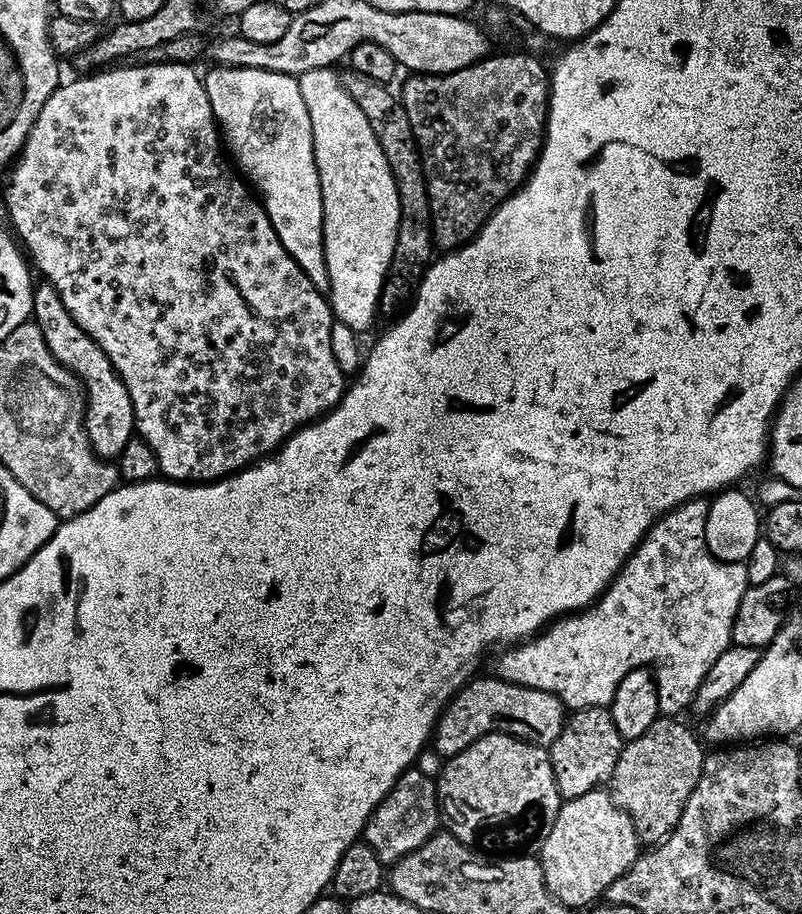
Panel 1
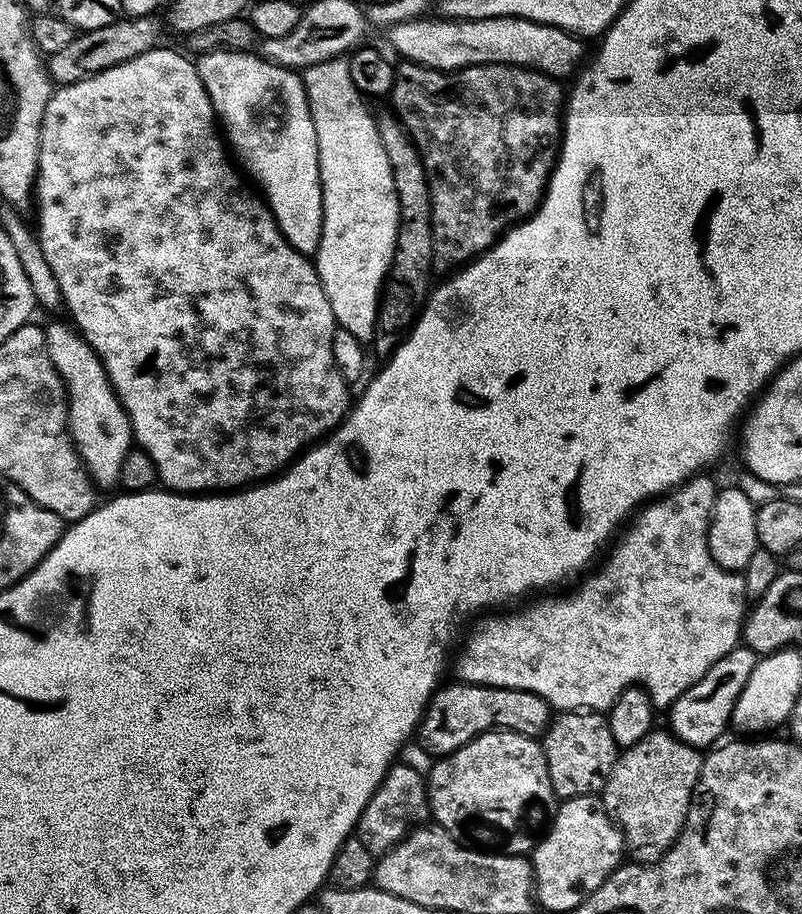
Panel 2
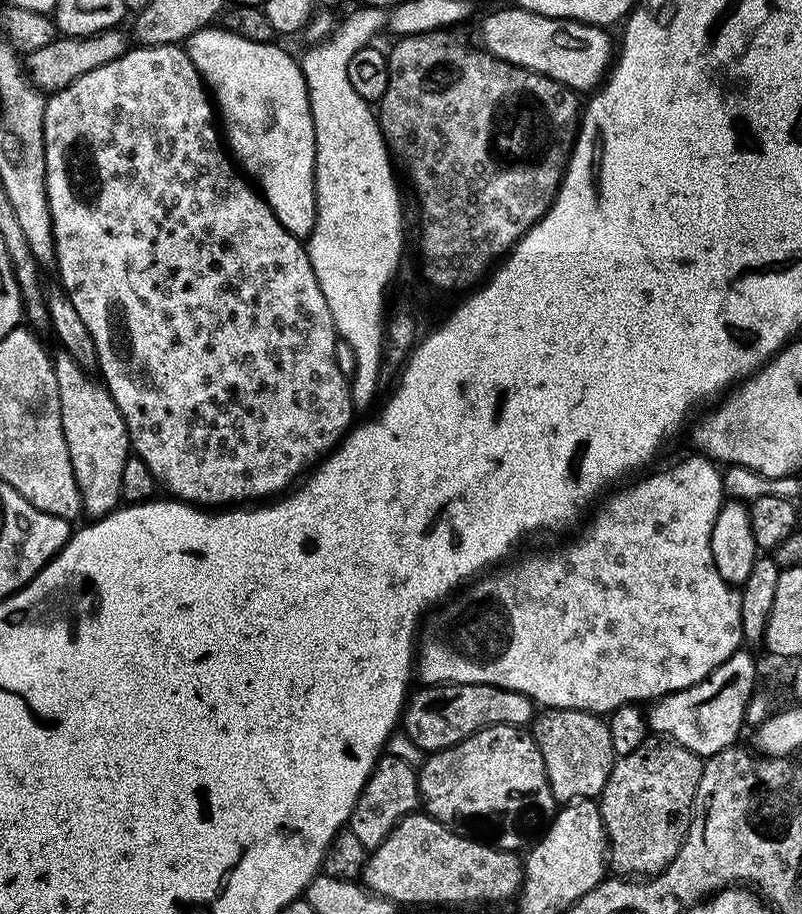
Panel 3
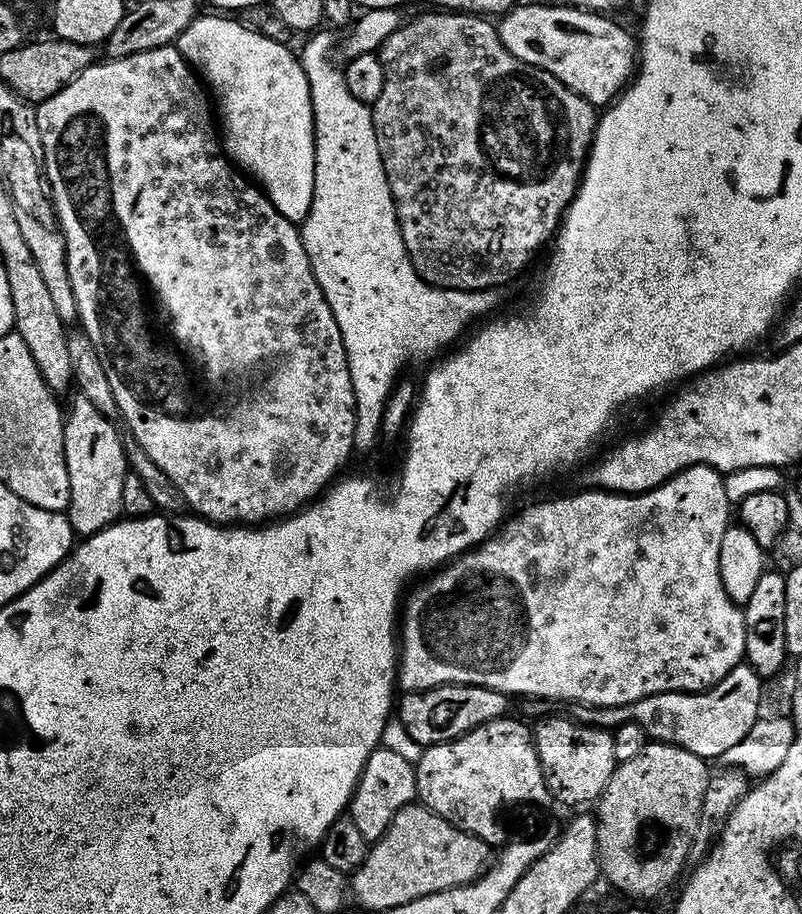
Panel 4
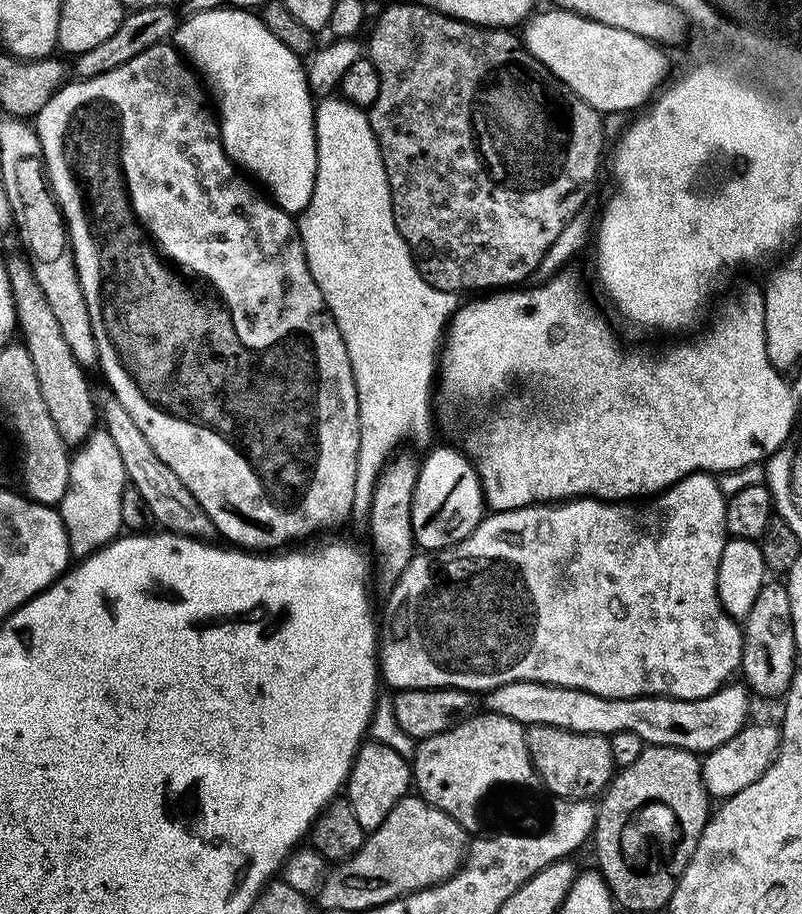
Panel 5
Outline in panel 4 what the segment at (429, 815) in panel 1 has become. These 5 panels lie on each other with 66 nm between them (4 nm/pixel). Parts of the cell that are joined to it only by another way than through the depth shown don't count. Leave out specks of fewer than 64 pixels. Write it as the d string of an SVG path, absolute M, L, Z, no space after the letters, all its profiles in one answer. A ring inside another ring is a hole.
M377 746L366 758L364 769L348 802L346 814L358 826L362 838L375 842L390 826L394 814L417 799L416 769L413 761L402 758L394 750Z

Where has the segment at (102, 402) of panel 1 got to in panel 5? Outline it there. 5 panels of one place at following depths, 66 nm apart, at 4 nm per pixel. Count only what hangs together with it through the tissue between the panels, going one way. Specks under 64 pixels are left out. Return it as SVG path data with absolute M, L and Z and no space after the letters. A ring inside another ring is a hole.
M93 430L84 437L84 443L71 453L70 482L66 494L61 498L58 511L66 526L68 551L73 557L83 558L104 548L121 535L122 490L128 484L126 466L114 447L114 438L103 430Z

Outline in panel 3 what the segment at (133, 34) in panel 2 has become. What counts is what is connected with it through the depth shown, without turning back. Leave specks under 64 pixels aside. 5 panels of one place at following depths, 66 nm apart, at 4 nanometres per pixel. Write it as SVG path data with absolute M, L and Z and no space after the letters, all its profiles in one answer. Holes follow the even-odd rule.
M119 27L107 28L105 32L99 32L93 36L65 36L61 35L50 46L42 46L42 50L34 50L27 53L26 56L26 75L31 80L35 88L39 88L41 93L51 94L61 92L63 88L68 88L74 82L78 82L78 78L82 78L82 74L90 74L90 70L98 70L98 66L106 66L110 62L114 62L118 58L122 58L130 47L130 40L127 35L120 33Z

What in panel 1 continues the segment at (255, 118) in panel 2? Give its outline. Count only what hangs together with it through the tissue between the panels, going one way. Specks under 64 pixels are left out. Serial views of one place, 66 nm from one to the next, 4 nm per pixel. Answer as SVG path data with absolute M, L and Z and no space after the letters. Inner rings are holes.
M212 66L209 69L209 72L203 73L202 76L206 98L210 98L212 113L216 115L216 123L231 159L235 161L238 168L238 163L240 163L239 171L247 177L251 187L258 193L266 214L278 234L278 242L286 246L286 254L290 254L290 258L294 258L294 262L302 266L306 278L310 278L310 282L314 282L314 286L320 292L327 293L330 278L324 257L322 186L314 158L310 114L306 110L306 102L302 102L299 79L281 72L254 70L253 68Z

